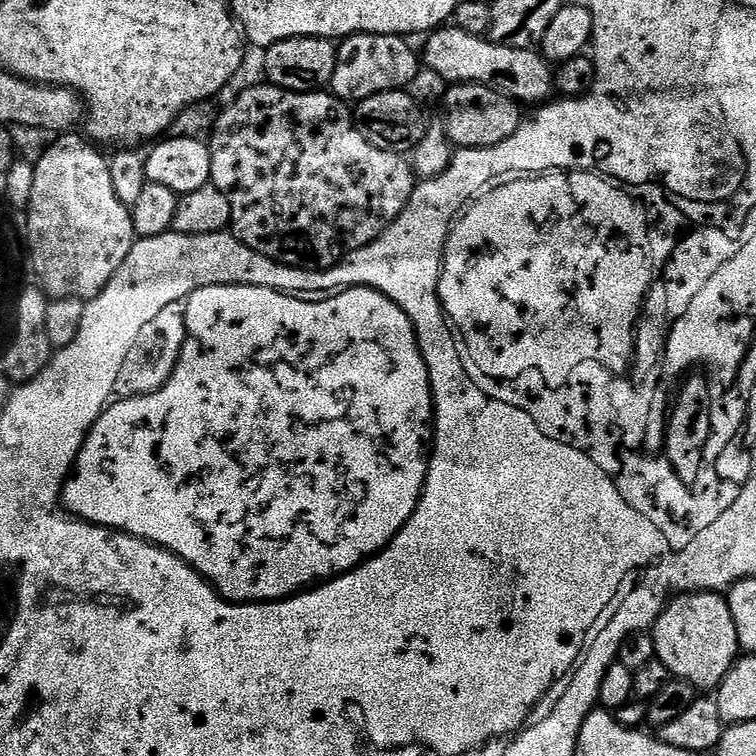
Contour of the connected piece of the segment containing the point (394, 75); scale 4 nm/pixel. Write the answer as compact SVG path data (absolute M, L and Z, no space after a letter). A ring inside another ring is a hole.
M369 32L347 37L336 49L336 65L330 85L332 95L345 102L359 102L374 94L407 89L418 80L420 68L422 69L417 49L415 52L408 43L403 36Z

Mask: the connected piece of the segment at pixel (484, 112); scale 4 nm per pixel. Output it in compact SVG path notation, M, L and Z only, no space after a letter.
M452 84L443 93L443 100L448 111L446 131L457 149L498 146L498 142L506 142L518 130L522 119L517 101L486 84Z

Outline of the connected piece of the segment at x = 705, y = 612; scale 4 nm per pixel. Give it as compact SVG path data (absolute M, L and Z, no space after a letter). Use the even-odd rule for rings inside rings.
M718 592L673 595L660 611L650 634L654 638L656 659L668 667L675 679L693 684L697 690L719 688L742 652L728 601Z

